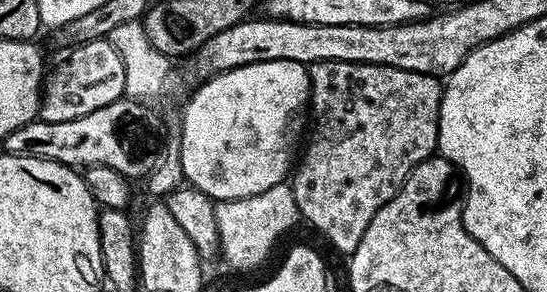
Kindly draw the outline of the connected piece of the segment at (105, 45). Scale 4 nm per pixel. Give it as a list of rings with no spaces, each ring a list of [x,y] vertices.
[[[107,39],[71,47],[65,56],[66,60],[45,73],[38,119],[44,122],[72,122],[72,118],[84,118],[84,114],[92,114],[92,110],[100,110],[100,106],[123,99],[124,62]]]

